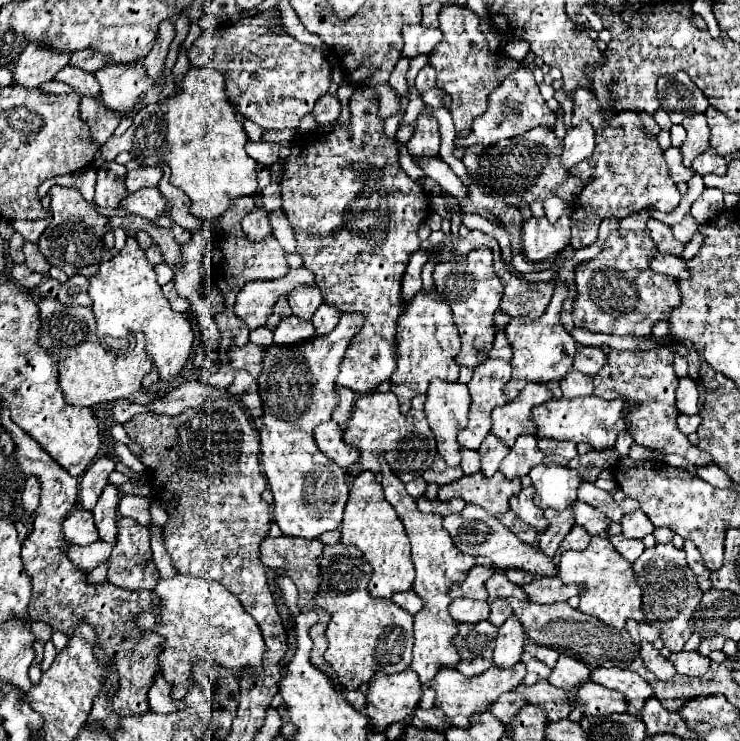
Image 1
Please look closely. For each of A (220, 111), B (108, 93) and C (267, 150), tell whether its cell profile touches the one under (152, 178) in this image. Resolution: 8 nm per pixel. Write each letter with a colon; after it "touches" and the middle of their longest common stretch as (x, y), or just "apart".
A: touches (150, 166)
B: apart
C: apart

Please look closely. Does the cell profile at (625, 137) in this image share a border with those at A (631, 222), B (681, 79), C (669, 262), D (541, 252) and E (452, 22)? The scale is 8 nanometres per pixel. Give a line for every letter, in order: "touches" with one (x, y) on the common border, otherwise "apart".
A: touches (635, 213)
B: apart
C: apart
D: touches (570, 230)
E: apart

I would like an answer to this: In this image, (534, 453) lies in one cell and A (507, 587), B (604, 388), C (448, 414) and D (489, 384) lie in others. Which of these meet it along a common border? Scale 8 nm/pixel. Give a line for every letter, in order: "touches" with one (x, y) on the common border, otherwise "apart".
A: apart
B: apart
C: apart
D: apart

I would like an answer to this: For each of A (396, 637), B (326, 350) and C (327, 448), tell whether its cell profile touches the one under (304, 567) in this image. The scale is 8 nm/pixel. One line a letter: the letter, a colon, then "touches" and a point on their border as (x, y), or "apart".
A: touches (318, 590)
B: touches (299, 537)
C: apart

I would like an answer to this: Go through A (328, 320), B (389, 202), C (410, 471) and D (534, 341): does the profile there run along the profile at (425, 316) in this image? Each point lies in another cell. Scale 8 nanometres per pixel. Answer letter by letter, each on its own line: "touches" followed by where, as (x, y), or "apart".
A: apart
B: touches (394, 343)
C: touches (411, 402)
D: apart

